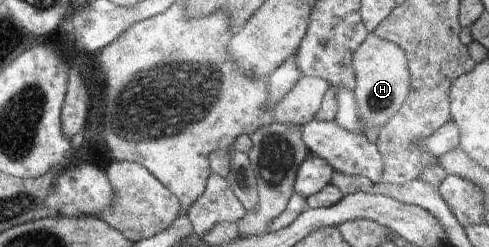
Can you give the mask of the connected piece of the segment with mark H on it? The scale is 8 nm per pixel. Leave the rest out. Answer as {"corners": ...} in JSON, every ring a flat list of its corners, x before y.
{"corners":[[369,33,365,41,355,50,352,66,356,73,354,96,362,118,367,122,369,132,364,136,376,144,381,127,392,118,403,105,410,92,410,73,405,52,391,40]]}

